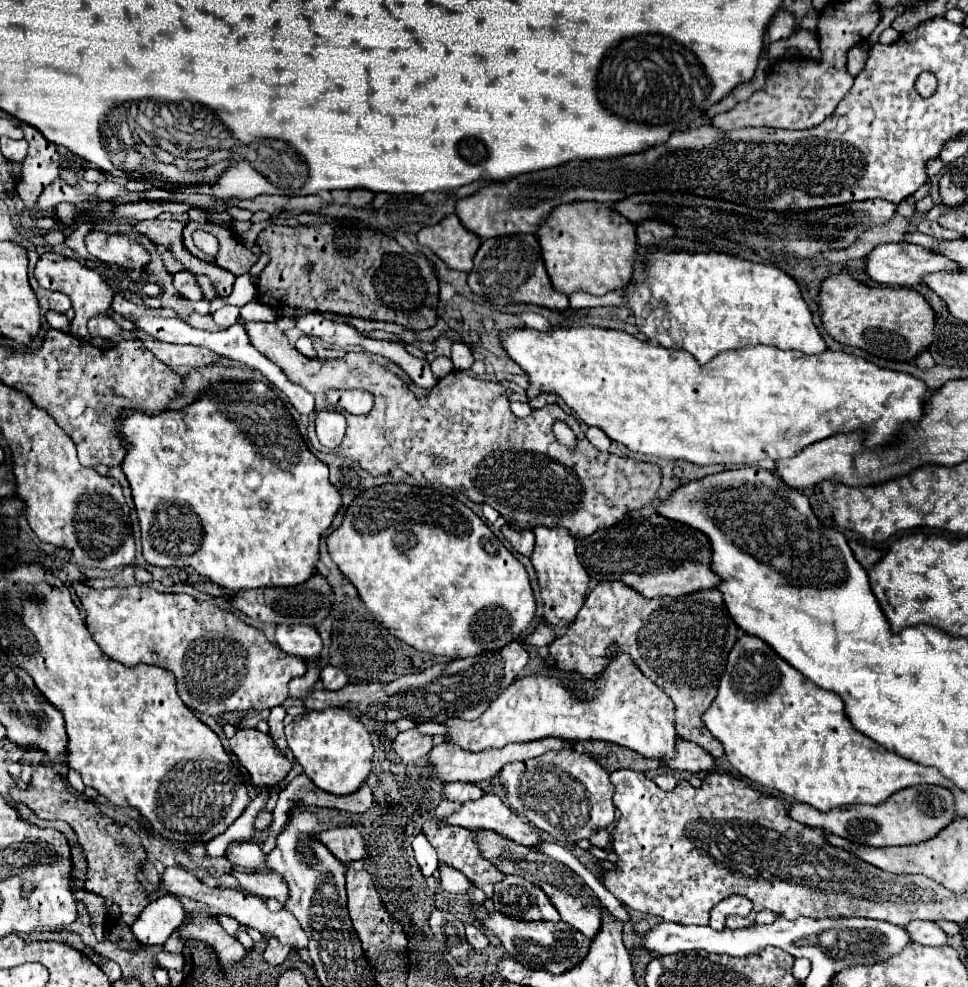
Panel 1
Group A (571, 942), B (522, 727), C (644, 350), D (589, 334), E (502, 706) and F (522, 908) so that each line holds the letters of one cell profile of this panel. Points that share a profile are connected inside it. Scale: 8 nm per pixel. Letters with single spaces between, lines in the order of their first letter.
A
B E
C D
F

